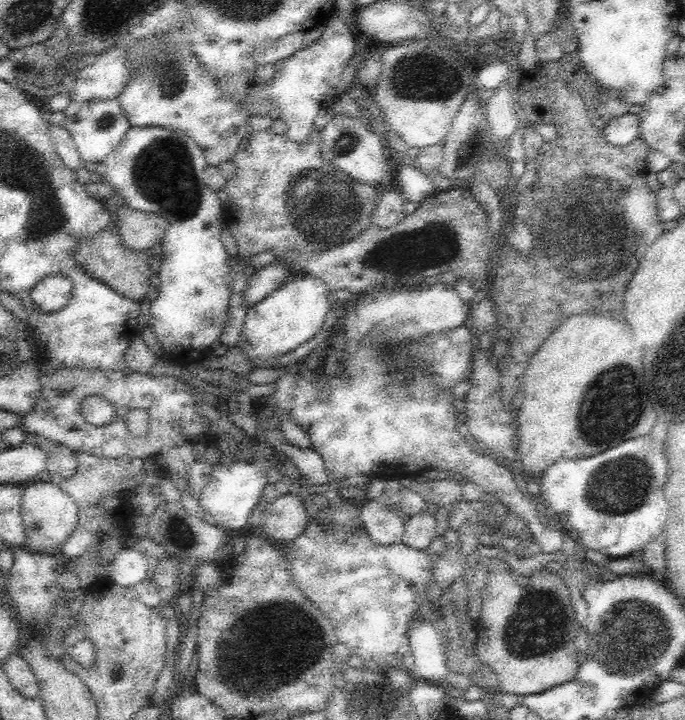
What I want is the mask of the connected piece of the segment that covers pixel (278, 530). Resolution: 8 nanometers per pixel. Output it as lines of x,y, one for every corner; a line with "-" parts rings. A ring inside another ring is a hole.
284,494
268,506
260,527
269,538
288,544
302,535
310,520
304,502
298,496

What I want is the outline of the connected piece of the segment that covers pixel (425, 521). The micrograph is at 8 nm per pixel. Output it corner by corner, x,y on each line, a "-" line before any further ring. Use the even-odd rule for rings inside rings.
427,511
411,517
405,523
401,543
417,550
428,549
438,536
436,525
435,516

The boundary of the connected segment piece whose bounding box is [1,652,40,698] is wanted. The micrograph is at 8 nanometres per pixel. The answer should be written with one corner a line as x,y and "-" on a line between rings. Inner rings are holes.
16,652
8,655
1,664
10,684
25,697
34,698
39,694
38,679
34,676
30,665

